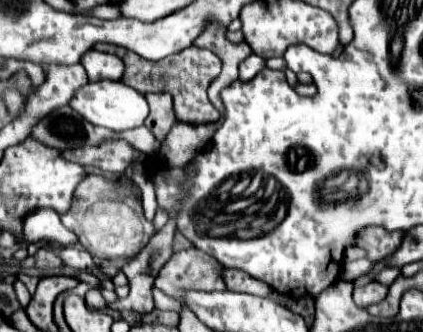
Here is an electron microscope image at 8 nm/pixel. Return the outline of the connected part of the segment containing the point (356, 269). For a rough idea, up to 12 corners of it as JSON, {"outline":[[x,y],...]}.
{"outline":[[360,259],[342,265],[342,279],[352,281],[376,267],[378,261]]}

